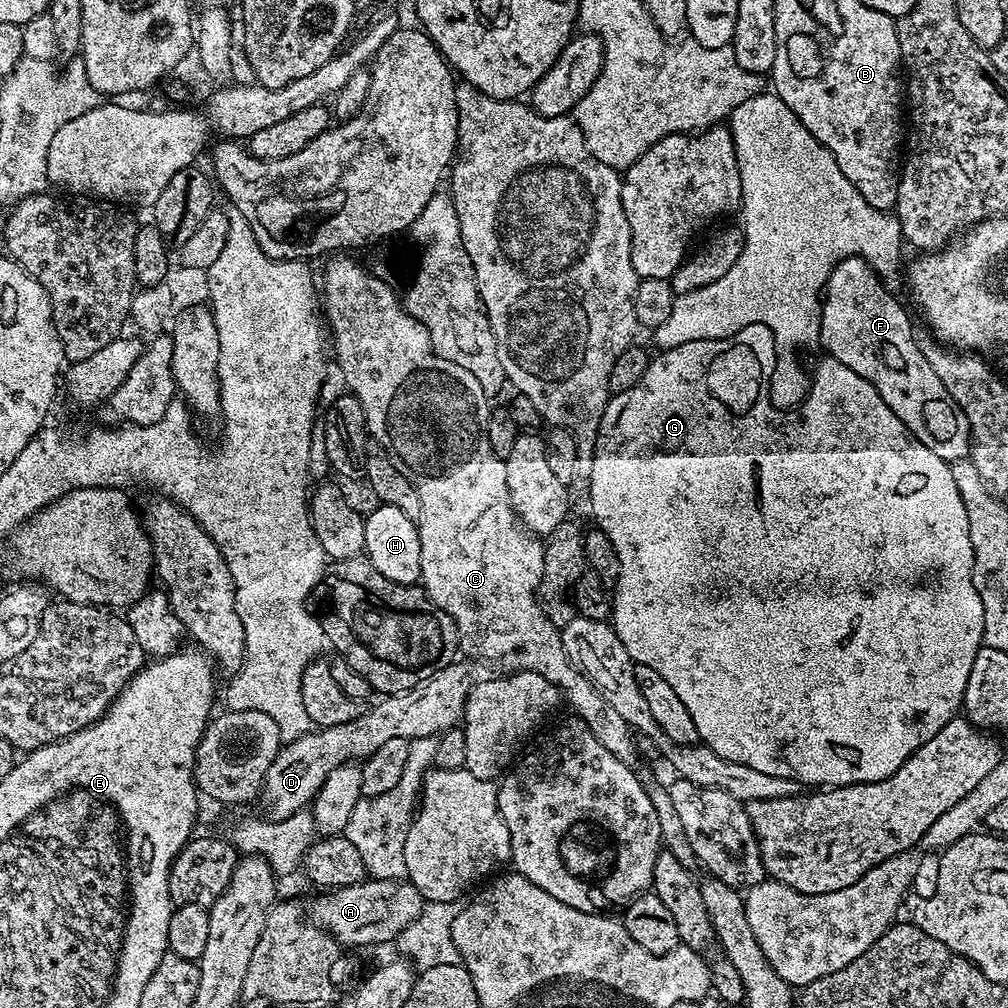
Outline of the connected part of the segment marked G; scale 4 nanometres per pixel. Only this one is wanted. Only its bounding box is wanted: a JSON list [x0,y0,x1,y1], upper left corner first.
[590,340,984,786]

